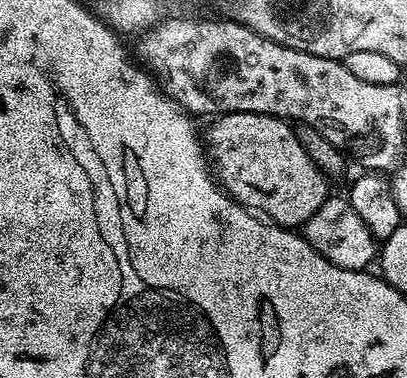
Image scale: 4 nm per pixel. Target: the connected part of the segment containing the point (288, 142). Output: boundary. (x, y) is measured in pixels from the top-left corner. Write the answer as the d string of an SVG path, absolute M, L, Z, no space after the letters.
M232 110L219 113L214 120L204 130L204 149L216 171L217 181L230 197L251 211L261 212L269 221L287 228L301 227L312 216L312 212L316 212L316 208L324 204L331 193L330 182L310 159L309 152L305 150L287 119L271 114L258 114L255 110Z

